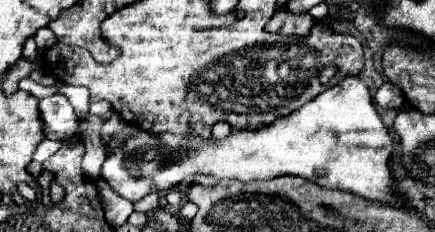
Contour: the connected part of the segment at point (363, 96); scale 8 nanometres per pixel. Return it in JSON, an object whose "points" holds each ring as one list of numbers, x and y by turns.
{"points":[[346,76,342,78,336,86,324,90,318,98,314,98,312,102,300,106,298,110,294,110,290,116,276,120,270,126,264,126,260,130,254,132,246,132,246,130,232,130,232,134,224,140,190,140,184,142,178,136,170,136,168,138,168,156,158,156,158,164,162,164,160,174,158,174,158,182,150,180,148,176,132,176,126,168,126,158,124,158,124,148,120,148,118,152,110,154,102,166,102,178,126,200,130,202,138,202,140,198,144,198,148,192,152,190,168,190,170,186,186,180,188,174,196,174,196,172,204,172,210,174,218,180,226,178,226,180,234,180,238,178,240,182,252,182,252,180,268,180,274,176,282,176,282,174,294,174,294,176,302,176,302,178,310,178,316,180,320,186,326,188,338,188,338,190,348,190,352,194,364,196,368,200,378,200,378,202,386,202,386,198,398,198,396,196,396,188,392,186,390,180,390,172,388,172,388,156,392,154,392,138,388,134,388,130,384,128,376,108,372,106,372,98,370,92,364,84,364,80,360,76]]}

